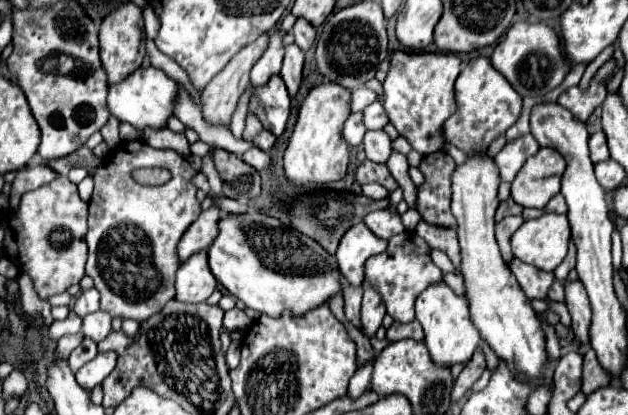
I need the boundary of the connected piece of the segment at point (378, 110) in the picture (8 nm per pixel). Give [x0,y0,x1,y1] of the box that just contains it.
[363,102,387,130]

